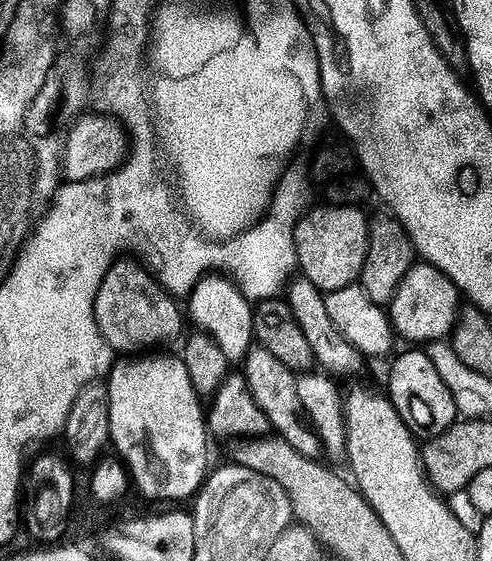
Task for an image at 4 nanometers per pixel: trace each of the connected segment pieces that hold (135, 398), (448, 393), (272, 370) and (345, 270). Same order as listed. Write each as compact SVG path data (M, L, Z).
M132 354L127 358L120 358L122 360L117 359L107 374L106 383L108 383L108 392L106 388L106 407L108 409L108 434L110 444L113 449L116 447L117 450L120 451L116 451L119 459L126 465L134 488L136 486L142 495L149 496L152 500L184 500L188 496L188 500L196 496L210 468L210 465L208 466L208 440L210 441L210 433L206 427L206 412L203 407L200 409L200 403L202 403L201 397L194 390L194 386L190 382L190 374L186 374L186 366L179 355L146 355L150 354Z
M424 350L404 352L393 362L392 369L388 372L386 395L392 401L394 410L398 410L404 425L420 438L443 434L452 427L458 416L456 415L458 400L453 389L448 387L442 374L434 370L434 362L430 362L427 351Z
M259 346L247 349L248 357L244 360L242 374L250 386L250 394L254 394L254 402L264 411L269 425L274 429L275 435L285 439L290 446L298 450L299 454L319 457L321 455L321 443L308 420L305 417L303 407L298 398L298 386L296 385L297 373L291 372L270 350Z
M325 203L324 208L312 206L304 215L296 221L295 237L297 265L299 271L314 286L318 286L323 293L336 291L340 287L346 287L348 284L355 284L359 281L360 271L366 262L366 250L368 249L368 225L369 217L360 213L361 209L347 204L329 204Z

